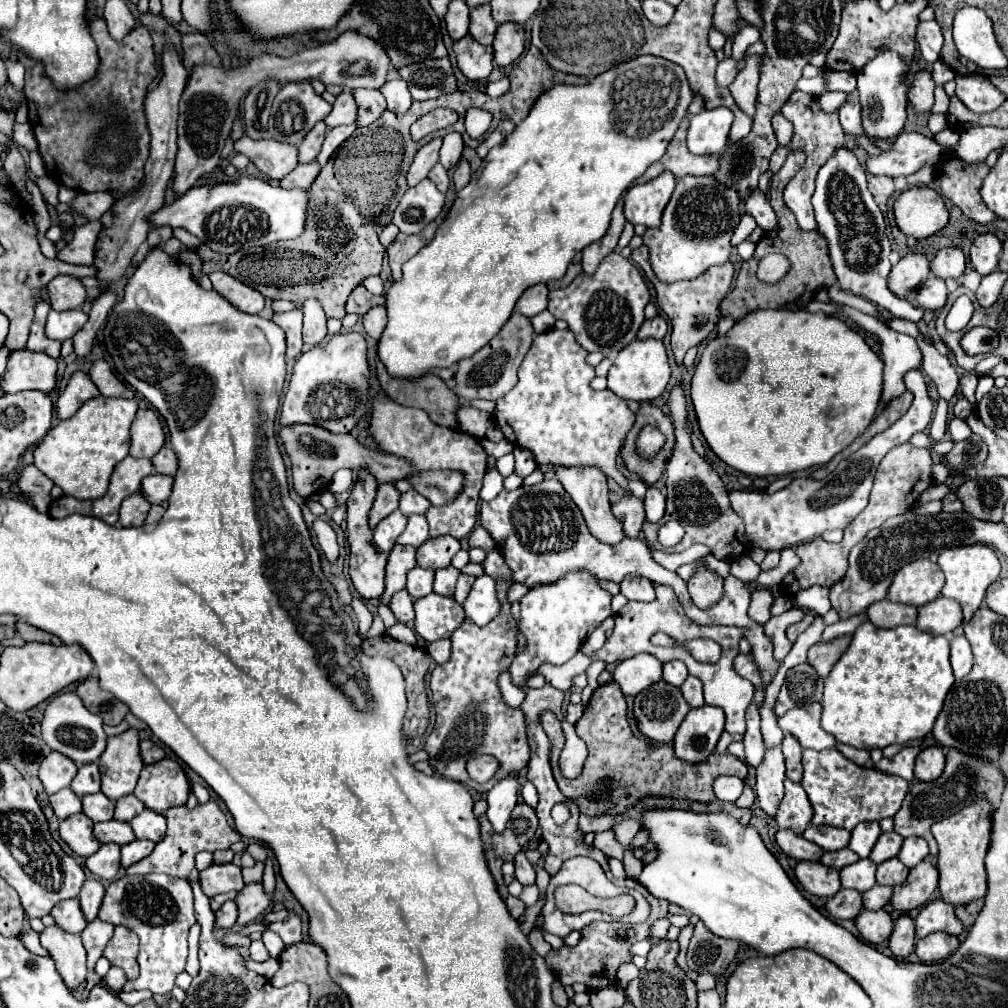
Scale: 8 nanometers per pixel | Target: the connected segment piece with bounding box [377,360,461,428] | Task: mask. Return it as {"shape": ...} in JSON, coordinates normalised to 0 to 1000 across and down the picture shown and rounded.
{"shape":[[[374,357],[374,375],[376,375],[376,381],[378,385],[382,387],[382,391],[392,397],[394,401],[400,401],[400,403],[410,403],[410,405],[418,405],[422,407],[428,417],[436,423],[443,423],[443,425],[453,425],[455,423],[455,417],[453,417],[453,407],[455,407],[455,395],[451,393],[451,389],[430,369],[426,369],[424,373],[416,375],[416,377],[396,377],[396,375],[388,375],[382,367],[382,363]]]}

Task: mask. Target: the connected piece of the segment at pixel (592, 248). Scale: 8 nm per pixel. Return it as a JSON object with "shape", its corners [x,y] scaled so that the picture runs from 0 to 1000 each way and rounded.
{"shape":[[[614,198],[614,202],[610,204],[608,212],[606,212],[606,224],[602,228],[602,232],[592,238],[590,242],[584,242],[582,246],[578,246],[578,270],[590,270],[594,260],[612,244],[612,238],[616,234],[620,222],[620,214],[618,214],[618,198]]]}

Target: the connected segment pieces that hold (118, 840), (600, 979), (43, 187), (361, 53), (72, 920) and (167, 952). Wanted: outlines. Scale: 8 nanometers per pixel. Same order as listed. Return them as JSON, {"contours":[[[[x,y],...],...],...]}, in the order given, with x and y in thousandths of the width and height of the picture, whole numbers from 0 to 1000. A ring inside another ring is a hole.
{"contours":[[[[108,813],[108,815],[98,815],[94,817],[94,831],[100,837],[106,835],[114,835],[114,837],[128,837],[134,833],[132,821],[126,815],[118,815],[118,813]]],[[[630,879],[632,885],[636,885],[646,899],[646,907],[638,917],[618,917],[618,915],[586,915],[584,919],[580,919],[576,923],[576,933],[570,938],[557,938],[555,942],[547,942],[541,948],[541,956],[547,958],[547,964],[555,970],[555,974],[559,978],[568,978],[568,976],[580,976],[582,982],[592,982],[594,978],[606,978],[608,976],[608,968],[614,962],[616,956],[626,954],[626,937],[636,933],[638,929],[644,929],[644,921],[648,917],[648,913],[662,909],[662,893],[652,893],[650,889],[646,889],[640,881]]],[[[47,175],[39,177],[39,179],[37,179],[37,185],[39,185],[43,196],[45,196],[51,204],[57,204],[57,202],[59,202],[59,196],[57,196],[57,192],[59,192],[59,185],[57,185],[51,177],[47,177]]],[[[340,32],[330,42],[316,44],[314,48],[301,50],[289,58],[275,58],[271,54],[263,54],[253,58],[251,63],[235,69],[223,69],[213,65],[193,65],[188,73],[188,81],[180,93],[178,101],[178,119],[176,119],[176,163],[172,177],[172,190],[182,194],[197,175],[207,173],[219,157],[219,149],[229,133],[233,115],[237,113],[239,101],[245,91],[263,79],[275,81],[301,81],[301,79],[318,79],[322,85],[336,83],[344,89],[352,87],[378,87],[384,81],[384,73],[388,69],[388,60],[384,60],[384,52],[372,44],[366,36],[356,32]]],[[[63,893],[59,897],[55,897],[55,901],[51,903],[51,909],[55,911],[57,919],[61,919],[66,925],[82,925],[82,921],[86,919],[86,915],[82,913],[82,905],[78,901],[78,893]]],[[[166,867],[122,869],[108,877],[98,913],[108,917],[122,917],[138,929],[138,970],[124,974],[122,982],[150,982],[152,986],[166,986],[174,978],[174,968],[184,962],[186,952],[186,925],[193,917],[191,911],[191,885],[186,873],[170,871]],[[162,919],[162,931],[160,931]]]]}

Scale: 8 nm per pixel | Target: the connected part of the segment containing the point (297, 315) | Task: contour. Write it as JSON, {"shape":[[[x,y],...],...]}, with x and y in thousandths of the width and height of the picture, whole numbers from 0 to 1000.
{"shape":[[[293,306],[283,312],[273,312],[271,319],[277,321],[283,327],[285,333],[285,357],[293,357],[299,351],[299,323],[301,323],[301,310],[299,306]]]}

